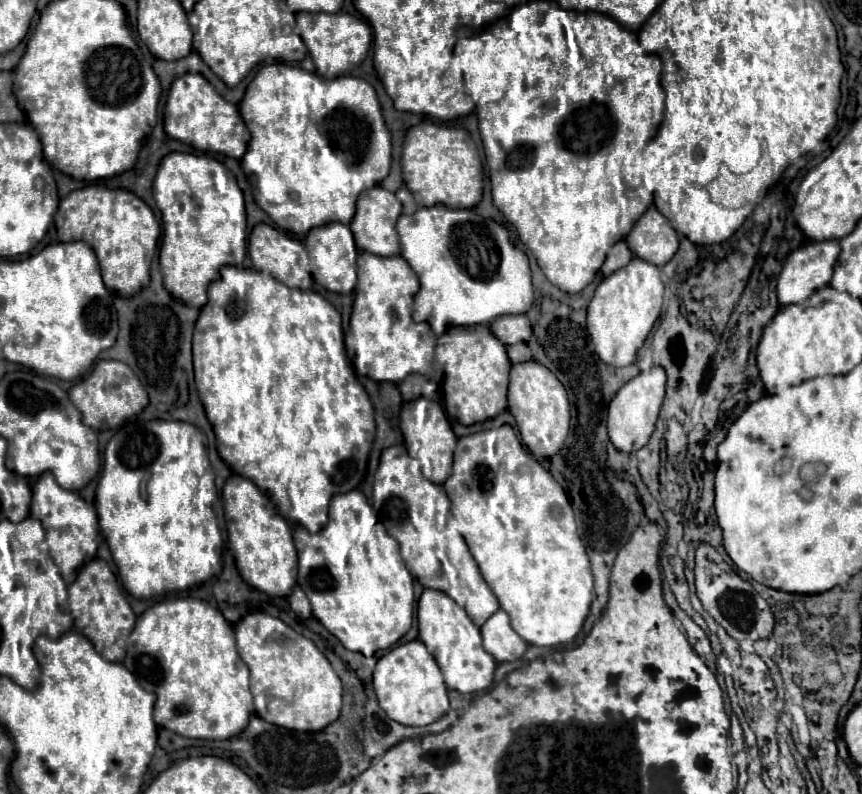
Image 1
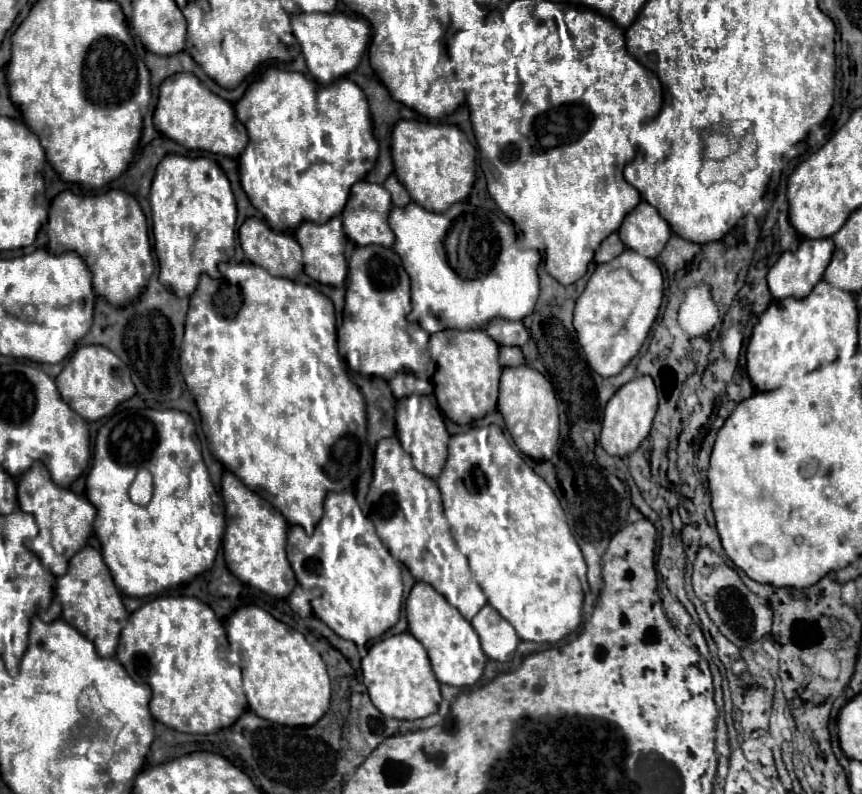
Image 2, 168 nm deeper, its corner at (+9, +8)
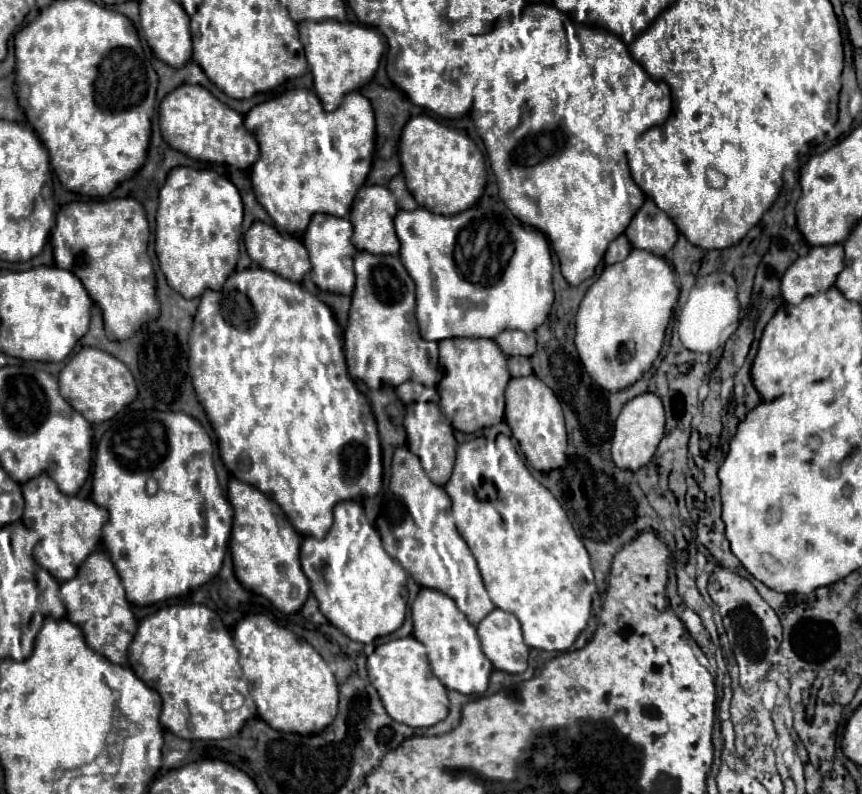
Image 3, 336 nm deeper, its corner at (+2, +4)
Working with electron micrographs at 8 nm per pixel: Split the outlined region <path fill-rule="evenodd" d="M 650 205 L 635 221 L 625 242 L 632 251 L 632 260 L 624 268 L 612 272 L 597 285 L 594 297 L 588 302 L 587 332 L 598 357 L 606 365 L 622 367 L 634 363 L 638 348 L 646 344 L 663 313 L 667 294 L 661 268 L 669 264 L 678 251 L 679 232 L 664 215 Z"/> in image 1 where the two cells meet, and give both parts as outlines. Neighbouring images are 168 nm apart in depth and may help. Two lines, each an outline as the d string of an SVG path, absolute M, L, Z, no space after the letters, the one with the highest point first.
M652 205L646 209L638 221L635 221L625 242L628 243L633 257L664 268L679 250L679 232L656 209Z
M632 257L624 268L604 277L587 305L587 332L602 362L612 367L622 367L638 360L636 352L644 340L646 344L650 340L663 313L666 294L661 268L637 257Z

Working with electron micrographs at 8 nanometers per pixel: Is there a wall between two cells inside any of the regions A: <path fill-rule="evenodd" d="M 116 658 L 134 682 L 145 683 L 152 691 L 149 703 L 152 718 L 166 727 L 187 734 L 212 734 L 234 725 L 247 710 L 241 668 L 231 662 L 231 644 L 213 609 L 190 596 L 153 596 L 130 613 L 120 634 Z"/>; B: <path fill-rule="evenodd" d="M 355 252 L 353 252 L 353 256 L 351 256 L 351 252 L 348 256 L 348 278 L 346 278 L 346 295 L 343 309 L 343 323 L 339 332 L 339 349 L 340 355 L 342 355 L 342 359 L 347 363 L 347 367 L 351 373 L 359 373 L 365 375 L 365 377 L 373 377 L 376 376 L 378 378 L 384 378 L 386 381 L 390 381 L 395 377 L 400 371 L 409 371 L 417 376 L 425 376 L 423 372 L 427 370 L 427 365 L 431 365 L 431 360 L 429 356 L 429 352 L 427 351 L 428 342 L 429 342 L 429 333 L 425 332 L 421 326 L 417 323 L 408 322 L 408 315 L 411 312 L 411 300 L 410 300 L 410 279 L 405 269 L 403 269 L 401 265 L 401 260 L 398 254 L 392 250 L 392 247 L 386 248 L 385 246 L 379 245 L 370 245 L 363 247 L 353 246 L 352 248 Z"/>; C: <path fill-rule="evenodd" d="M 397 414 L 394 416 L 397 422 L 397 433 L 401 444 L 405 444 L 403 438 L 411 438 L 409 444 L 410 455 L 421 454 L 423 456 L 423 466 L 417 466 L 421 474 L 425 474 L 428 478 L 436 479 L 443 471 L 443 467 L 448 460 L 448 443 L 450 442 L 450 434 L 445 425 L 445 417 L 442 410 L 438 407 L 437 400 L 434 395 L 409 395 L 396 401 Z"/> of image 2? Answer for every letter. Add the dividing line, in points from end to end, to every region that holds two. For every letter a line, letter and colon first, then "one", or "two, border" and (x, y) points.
A: one
B: one
C: one

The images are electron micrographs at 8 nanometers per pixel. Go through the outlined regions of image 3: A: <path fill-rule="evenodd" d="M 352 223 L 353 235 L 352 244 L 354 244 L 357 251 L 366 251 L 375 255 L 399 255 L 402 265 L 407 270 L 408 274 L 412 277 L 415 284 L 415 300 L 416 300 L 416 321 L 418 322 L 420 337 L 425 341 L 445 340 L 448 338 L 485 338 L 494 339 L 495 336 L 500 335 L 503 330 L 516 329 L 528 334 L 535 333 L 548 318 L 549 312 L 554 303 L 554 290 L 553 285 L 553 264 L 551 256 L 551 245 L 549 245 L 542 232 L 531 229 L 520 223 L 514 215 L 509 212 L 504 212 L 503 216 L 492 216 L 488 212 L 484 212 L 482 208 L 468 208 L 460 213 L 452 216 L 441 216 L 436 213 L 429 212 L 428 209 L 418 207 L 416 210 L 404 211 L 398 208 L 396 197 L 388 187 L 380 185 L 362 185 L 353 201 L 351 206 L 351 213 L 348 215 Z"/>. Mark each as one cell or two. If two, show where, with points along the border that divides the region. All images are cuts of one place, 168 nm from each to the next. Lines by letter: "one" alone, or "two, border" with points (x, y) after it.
A: two, border (399, 209), (393, 217), (394, 231), (400, 244), (399, 254)

